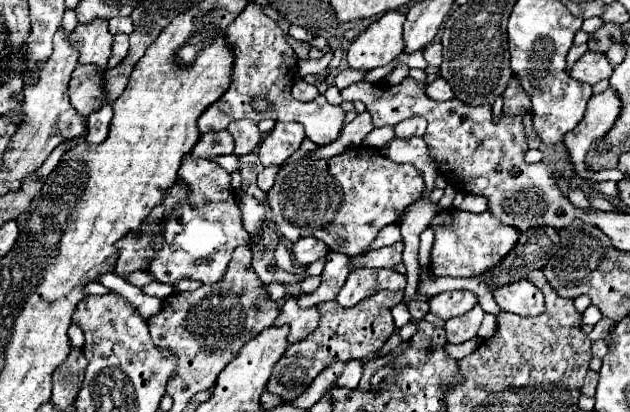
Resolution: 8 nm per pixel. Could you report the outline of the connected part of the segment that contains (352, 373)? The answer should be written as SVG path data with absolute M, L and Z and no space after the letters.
M352 360L350 364L346 364L344 372L338 376L338 380L332 384L332 388L358 388L358 382L360 382L360 376L362 376L362 362L360 360Z

